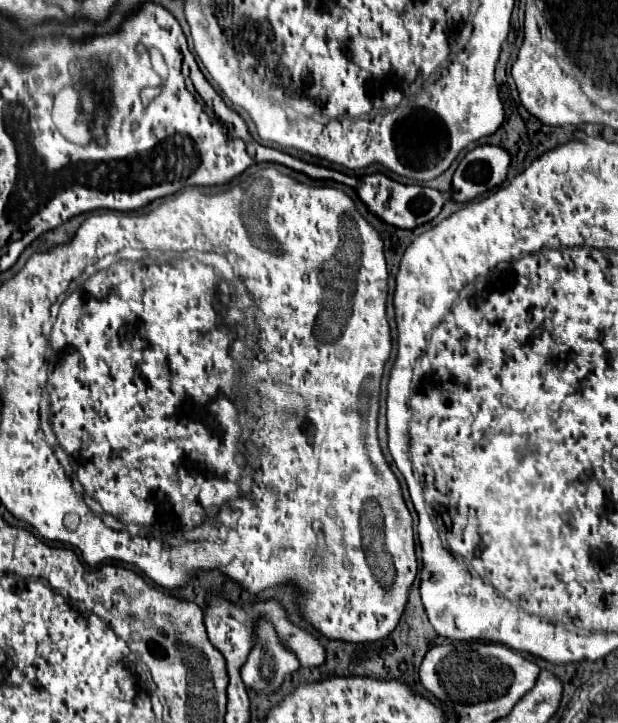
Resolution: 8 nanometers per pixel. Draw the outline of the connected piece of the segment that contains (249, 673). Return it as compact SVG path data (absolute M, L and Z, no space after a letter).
M258 619L256 627L254 627L254 645L252 651L246 659L246 663L240 667L240 677L246 683L246 687L254 687L256 691L276 691L280 689L284 677L292 671L296 671L300 667L296 655L280 641L280 637L276 635L276 629L272 627L272 623L268 623L266 619Z

